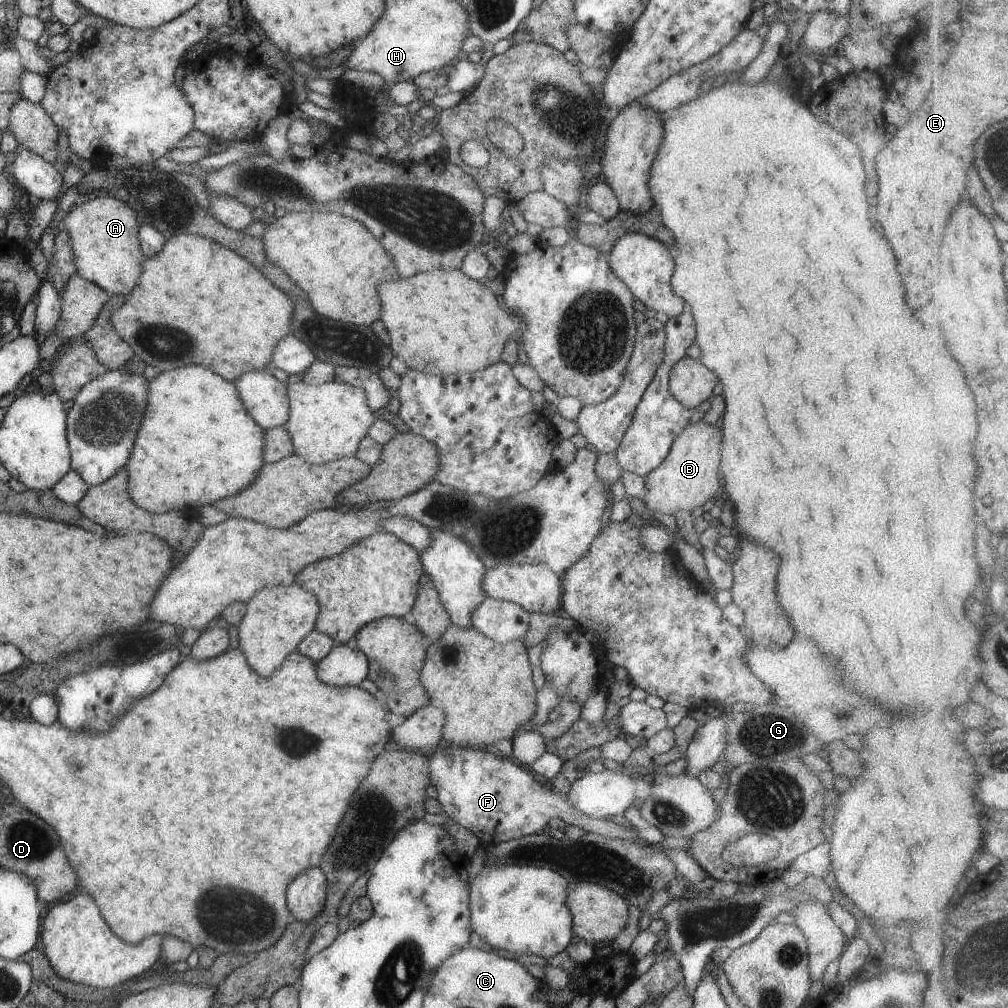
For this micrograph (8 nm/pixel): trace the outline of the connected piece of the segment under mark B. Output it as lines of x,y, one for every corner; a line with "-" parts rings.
699,419
697,422
687,423
685,428
682,428
681,432
673,439
669,452
664,460
661,461
661,464
643,477
645,492
640,499
644,506
659,514
672,515
678,510
693,511
697,509
698,506
701,506
703,502
714,497
717,490
719,490
719,486
722,485
720,472
718,471
720,453
719,440
721,440
721,432
719,432
717,426
706,423
702,419

